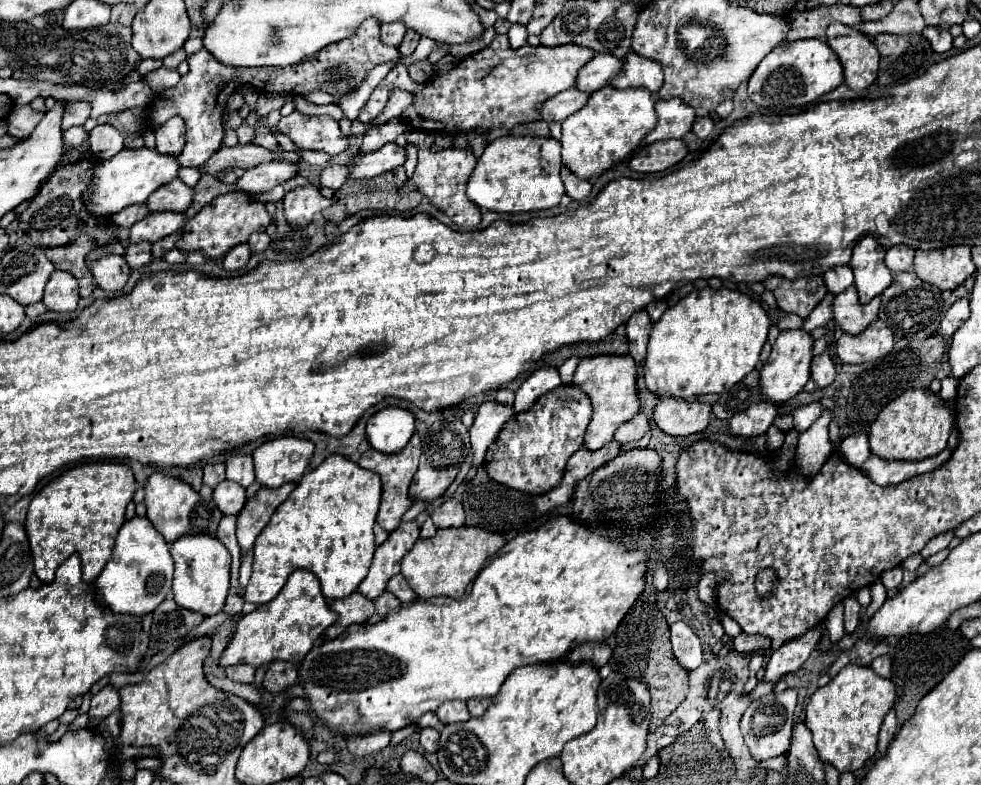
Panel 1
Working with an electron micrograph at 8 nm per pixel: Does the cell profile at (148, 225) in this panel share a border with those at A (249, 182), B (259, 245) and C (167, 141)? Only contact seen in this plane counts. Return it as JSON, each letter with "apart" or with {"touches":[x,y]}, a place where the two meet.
{"A":"apart","B":"apart","C":"apart"}

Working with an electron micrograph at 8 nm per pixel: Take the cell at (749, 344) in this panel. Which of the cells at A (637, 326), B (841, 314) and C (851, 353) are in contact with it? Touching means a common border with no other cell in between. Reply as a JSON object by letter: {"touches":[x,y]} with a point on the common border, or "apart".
{"A":{"touches":[647,342]},"B":"apart","C":"apart"}

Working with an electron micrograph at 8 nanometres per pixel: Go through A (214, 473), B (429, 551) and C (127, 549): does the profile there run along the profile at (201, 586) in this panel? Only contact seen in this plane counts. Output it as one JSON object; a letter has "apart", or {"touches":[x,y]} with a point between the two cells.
{"A":"apart","B":"apart","C":{"touches":[174,568]}}

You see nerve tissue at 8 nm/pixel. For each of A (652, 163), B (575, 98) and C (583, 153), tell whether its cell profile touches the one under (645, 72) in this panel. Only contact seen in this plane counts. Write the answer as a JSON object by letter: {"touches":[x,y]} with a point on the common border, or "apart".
{"A":"apart","B":"apart","C":{"touches":[634,87]}}

